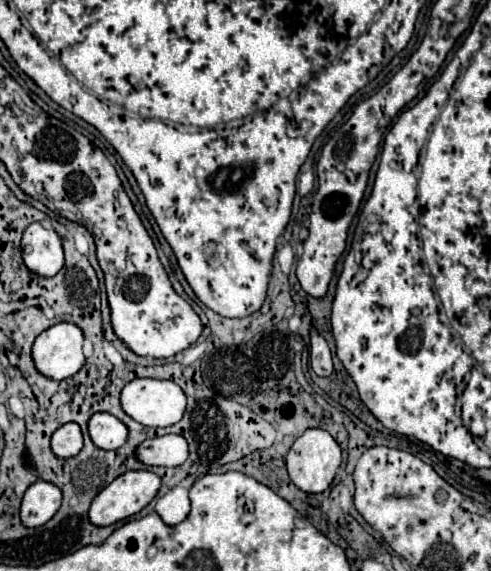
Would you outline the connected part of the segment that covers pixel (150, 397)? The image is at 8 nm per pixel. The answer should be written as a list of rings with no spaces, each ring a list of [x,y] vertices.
[[[136,378],[122,390],[122,408],[136,422],[158,428],[176,424],[186,410],[182,388],[170,380]]]

